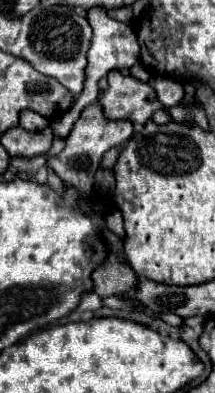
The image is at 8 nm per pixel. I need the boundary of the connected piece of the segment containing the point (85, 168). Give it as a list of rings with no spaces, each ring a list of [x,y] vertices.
[[[92,103],[88,105],[82,113],[80,113],[80,119],[74,123],[74,129],[72,133],[68,135],[66,139],[66,147],[64,151],[54,159],[50,157],[48,159],[48,165],[56,171],[56,175],[64,181],[64,183],[70,183],[74,185],[76,189],[92,189],[94,185],[94,173],[96,173],[96,167],[100,165],[100,159],[102,155],[116,147],[116,145],[122,145],[126,143],[130,137],[132,137],[132,123],[130,121],[110,121],[106,119],[106,115],[102,113],[102,107],[98,103]]]

